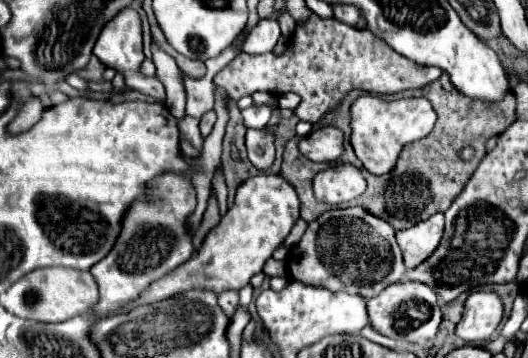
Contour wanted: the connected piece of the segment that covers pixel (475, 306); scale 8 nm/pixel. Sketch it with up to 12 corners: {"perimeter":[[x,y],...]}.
{"perimeter":[[494,291],[468,295],[456,335],[488,341],[504,317]]}

